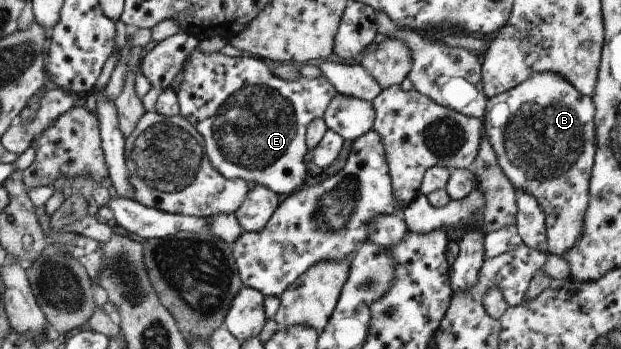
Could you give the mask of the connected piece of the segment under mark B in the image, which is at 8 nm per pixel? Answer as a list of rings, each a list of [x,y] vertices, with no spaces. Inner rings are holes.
[[[534,72],[516,87],[489,98],[483,115],[483,131],[497,157],[501,173],[513,189],[531,193],[544,215],[547,251],[562,256],[581,235],[583,213],[589,199],[589,176],[595,153],[594,106],[589,97],[580,95],[571,83],[554,72]]]

